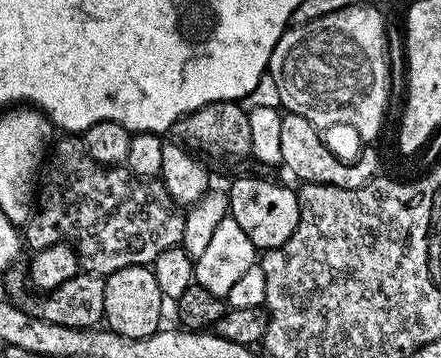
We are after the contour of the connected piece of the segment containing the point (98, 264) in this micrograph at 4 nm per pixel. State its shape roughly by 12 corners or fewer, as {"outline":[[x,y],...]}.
{"outline":[[52,145],[23,240],[86,273],[152,265],[185,212],[160,179]]}

